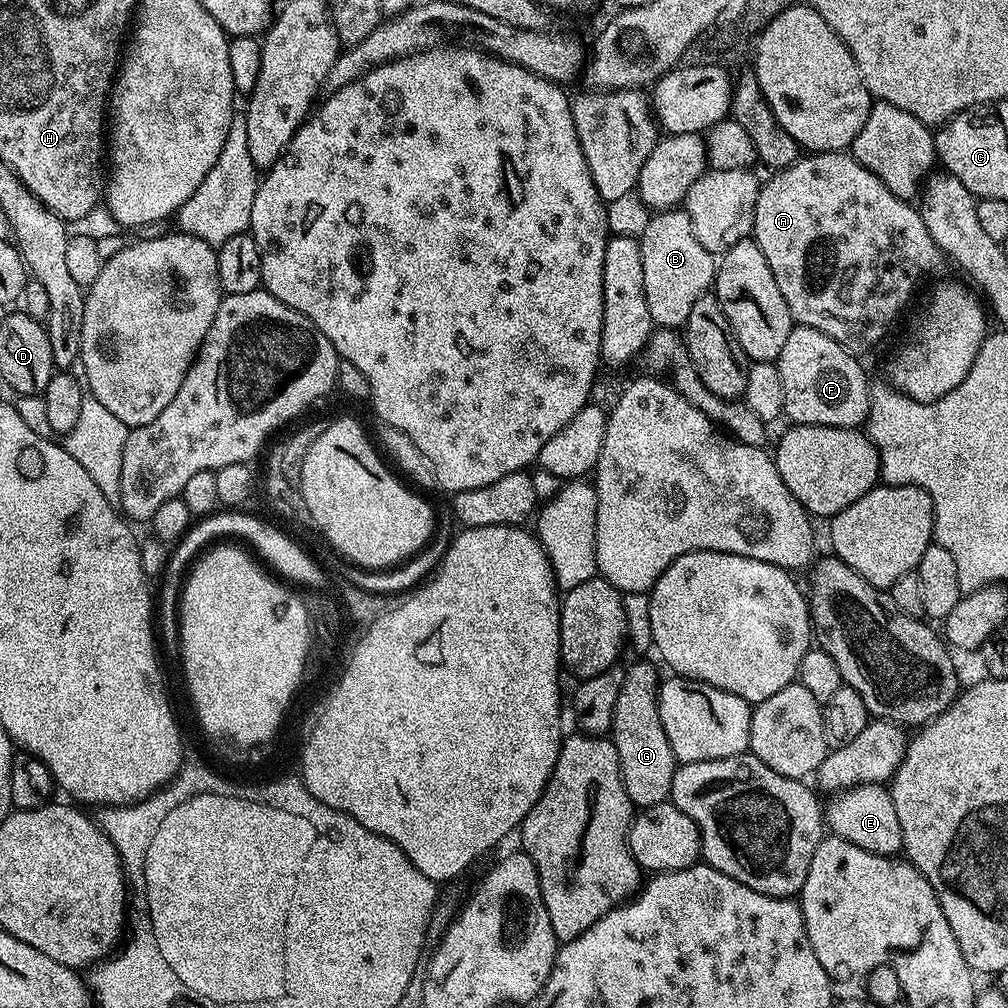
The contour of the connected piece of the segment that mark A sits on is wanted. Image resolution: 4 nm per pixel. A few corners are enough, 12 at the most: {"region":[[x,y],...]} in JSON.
{"region":[[847,151],[761,183],[793,321],[872,348],[942,256]]}

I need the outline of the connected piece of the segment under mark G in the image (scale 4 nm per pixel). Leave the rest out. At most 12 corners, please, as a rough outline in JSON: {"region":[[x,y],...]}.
{"region":[[661,673],[624,674],[610,739],[637,809],[671,797],[678,767],[658,718]]}

